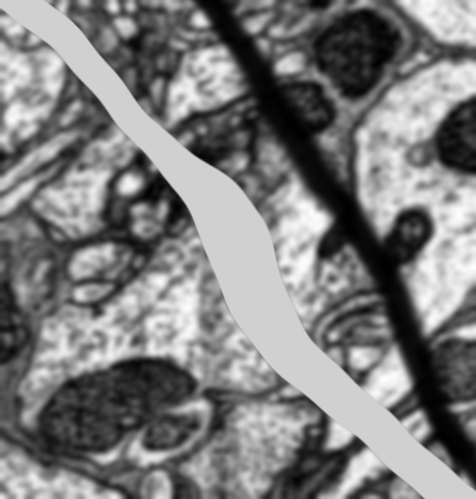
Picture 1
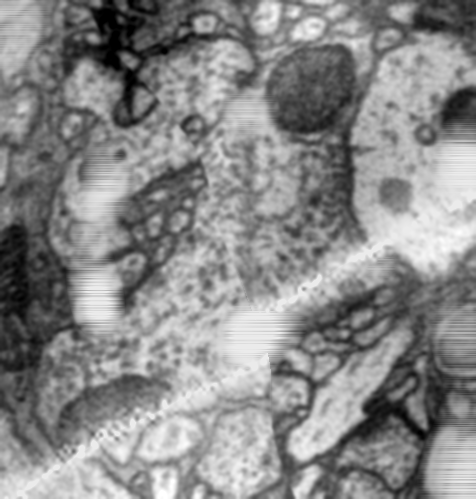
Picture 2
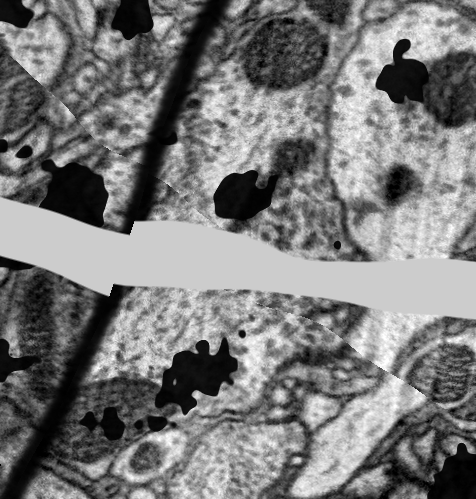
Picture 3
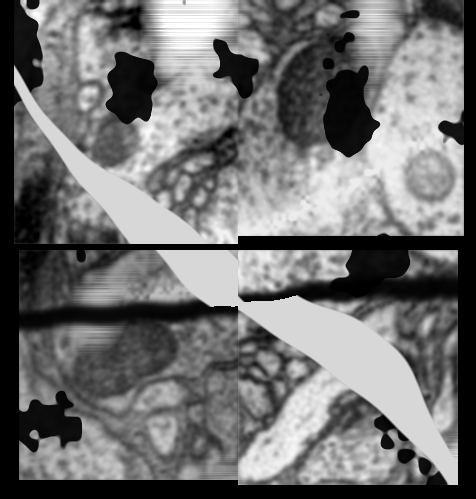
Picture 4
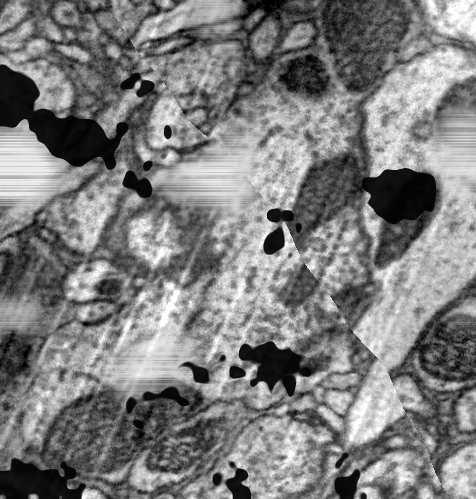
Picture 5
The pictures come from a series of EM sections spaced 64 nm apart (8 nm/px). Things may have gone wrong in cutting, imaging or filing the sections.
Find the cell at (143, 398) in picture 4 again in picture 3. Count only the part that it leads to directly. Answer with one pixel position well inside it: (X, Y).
(154, 454)

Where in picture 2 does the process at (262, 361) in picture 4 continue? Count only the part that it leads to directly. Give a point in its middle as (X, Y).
(301, 363)

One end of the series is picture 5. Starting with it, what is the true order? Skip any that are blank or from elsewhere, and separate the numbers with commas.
5, 1, 3, 2, 4

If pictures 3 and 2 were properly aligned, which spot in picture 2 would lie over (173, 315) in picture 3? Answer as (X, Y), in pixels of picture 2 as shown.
(189, 312)

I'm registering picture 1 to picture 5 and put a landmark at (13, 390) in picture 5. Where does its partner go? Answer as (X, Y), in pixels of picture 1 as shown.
(2, 376)

